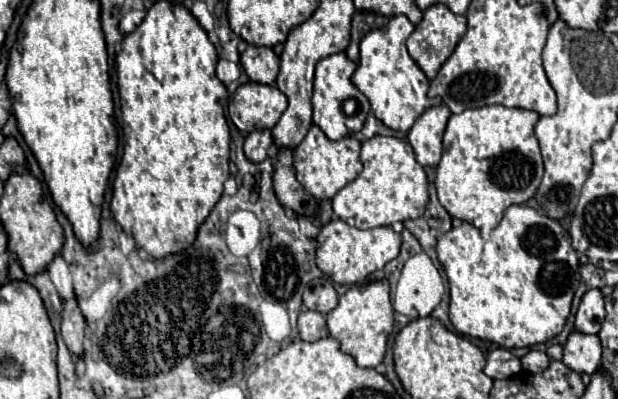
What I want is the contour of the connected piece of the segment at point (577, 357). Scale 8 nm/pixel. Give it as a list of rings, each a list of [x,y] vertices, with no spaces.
[[[573,331],[563,347],[563,363],[575,373],[593,375],[601,363],[601,343],[597,335]]]

